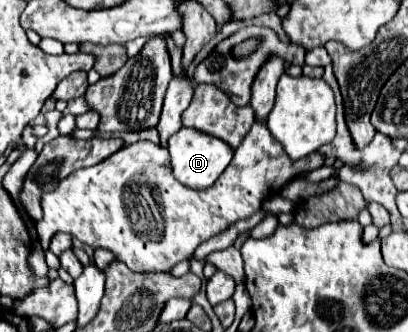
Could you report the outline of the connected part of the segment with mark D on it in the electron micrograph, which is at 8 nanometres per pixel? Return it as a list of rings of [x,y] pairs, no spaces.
[[[183,127],[169,139],[169,155],[171,155],[171,169],[177,181],[181,181],[191,189],[209,189],[229,165],[233,149],[227,147],[227,143],[223,143],[221,139],[215,139],[213,135],[203,135],[203,131]]]

